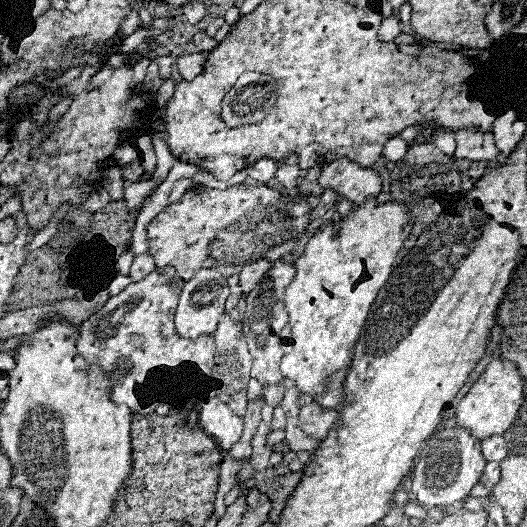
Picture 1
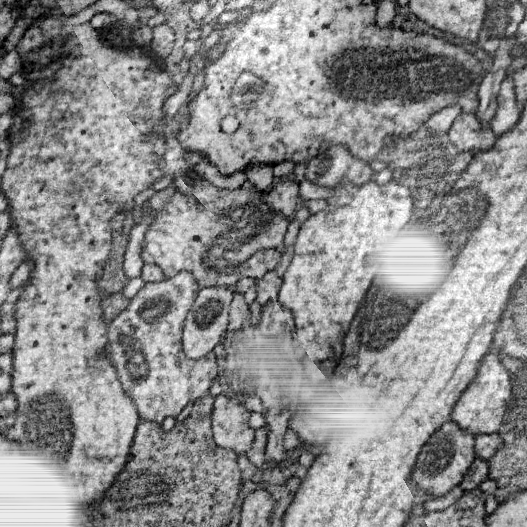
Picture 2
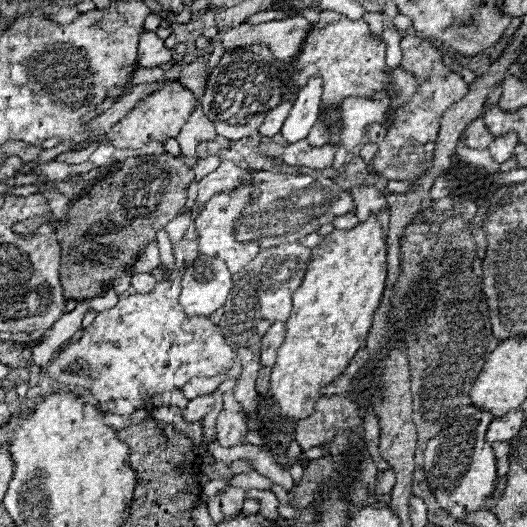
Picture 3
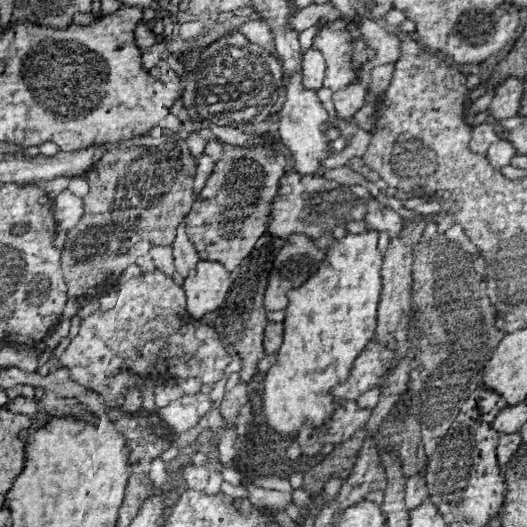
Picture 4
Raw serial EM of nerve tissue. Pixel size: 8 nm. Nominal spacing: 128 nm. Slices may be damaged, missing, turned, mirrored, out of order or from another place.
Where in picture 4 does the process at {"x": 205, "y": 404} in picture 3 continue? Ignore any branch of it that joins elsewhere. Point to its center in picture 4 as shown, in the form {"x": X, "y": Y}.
{"x": 183, "y": 414}

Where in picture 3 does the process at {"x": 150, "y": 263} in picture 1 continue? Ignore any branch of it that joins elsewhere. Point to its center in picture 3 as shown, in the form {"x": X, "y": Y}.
{"x": 145, "y": 283}

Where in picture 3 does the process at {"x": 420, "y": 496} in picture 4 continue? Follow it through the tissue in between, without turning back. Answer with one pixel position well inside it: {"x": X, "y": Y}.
{"x": 419, "y": 510}

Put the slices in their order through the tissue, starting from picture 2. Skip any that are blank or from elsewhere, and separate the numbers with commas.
2, 1, 3, 4

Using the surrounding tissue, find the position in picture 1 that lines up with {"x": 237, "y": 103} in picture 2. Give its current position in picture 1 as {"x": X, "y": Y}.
{"x": 243, "y": 112}

